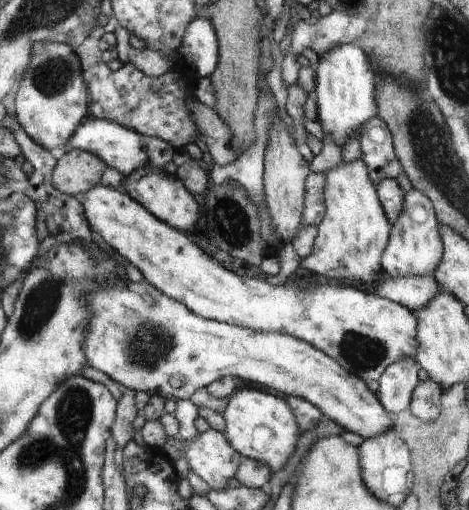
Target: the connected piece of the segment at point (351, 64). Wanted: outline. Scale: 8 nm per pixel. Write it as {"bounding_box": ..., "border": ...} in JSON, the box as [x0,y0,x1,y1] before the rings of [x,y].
{"bounding_box":[314,43,378,147],"border":[[[353,43],[334,47],[319,57],[316,69],[316,90],[314,99],[317,105],[317,119],[326,136],[343,147],[347,139],[359,139],[362,127],[378,113],[378,99],[374,101],[374,73],[369,56]]]}

